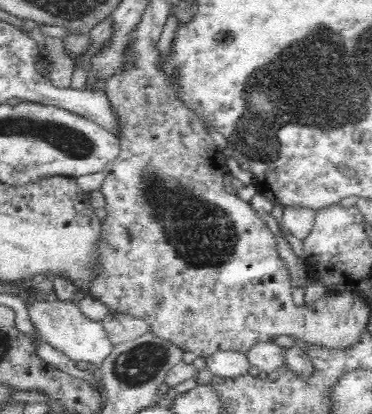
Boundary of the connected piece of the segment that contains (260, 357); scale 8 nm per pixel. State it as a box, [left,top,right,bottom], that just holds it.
[246,341,285,376]

